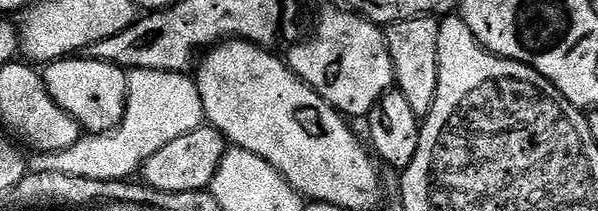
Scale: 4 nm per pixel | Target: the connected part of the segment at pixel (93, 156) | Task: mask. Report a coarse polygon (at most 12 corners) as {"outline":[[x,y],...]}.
{"outline":[[135,69],[111,132],[28,171],[128,181],[206,123],[192,75]]}

